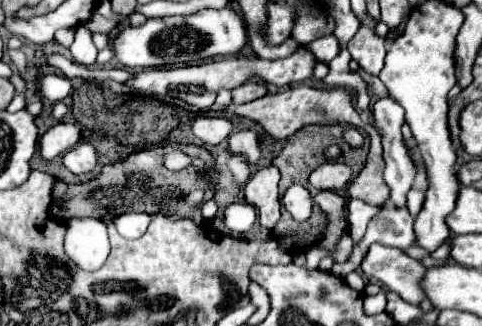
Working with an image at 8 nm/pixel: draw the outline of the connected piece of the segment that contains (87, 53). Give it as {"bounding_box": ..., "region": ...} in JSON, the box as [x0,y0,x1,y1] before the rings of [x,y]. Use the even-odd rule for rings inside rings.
{"bounding_box":[73,28,97,64],"region":[[[77,28],[75,32],[75,40],[73,40],[73,60],[79,62],[79,64],[95,64],[97,60],[97,48],[93,44],[93,38],[91,38],[91,30],[87,28]]]}

